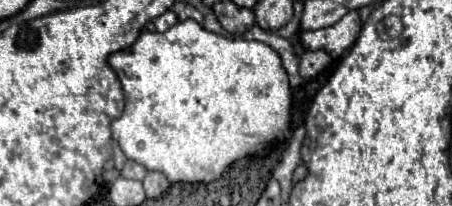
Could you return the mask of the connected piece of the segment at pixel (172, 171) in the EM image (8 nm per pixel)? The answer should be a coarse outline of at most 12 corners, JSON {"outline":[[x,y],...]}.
{"outline":[[195,20],[107,64],[129,160],[213,182],[289,136],[267,44]]}

